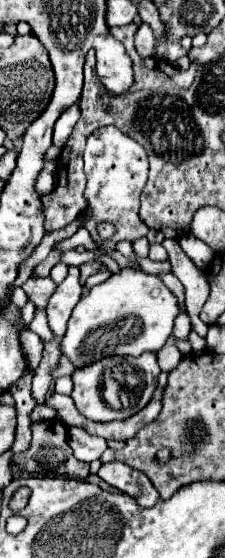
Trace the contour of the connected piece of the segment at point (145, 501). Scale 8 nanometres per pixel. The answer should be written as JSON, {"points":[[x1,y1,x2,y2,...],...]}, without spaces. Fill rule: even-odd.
{"points":[[120,461,104,463,98,471,98,477,104,479,108,485,120,489,122,493,130,495,132,499,136,499,140,507,152,507,160,499,152,481,144,473,128,467,126,463]]}

